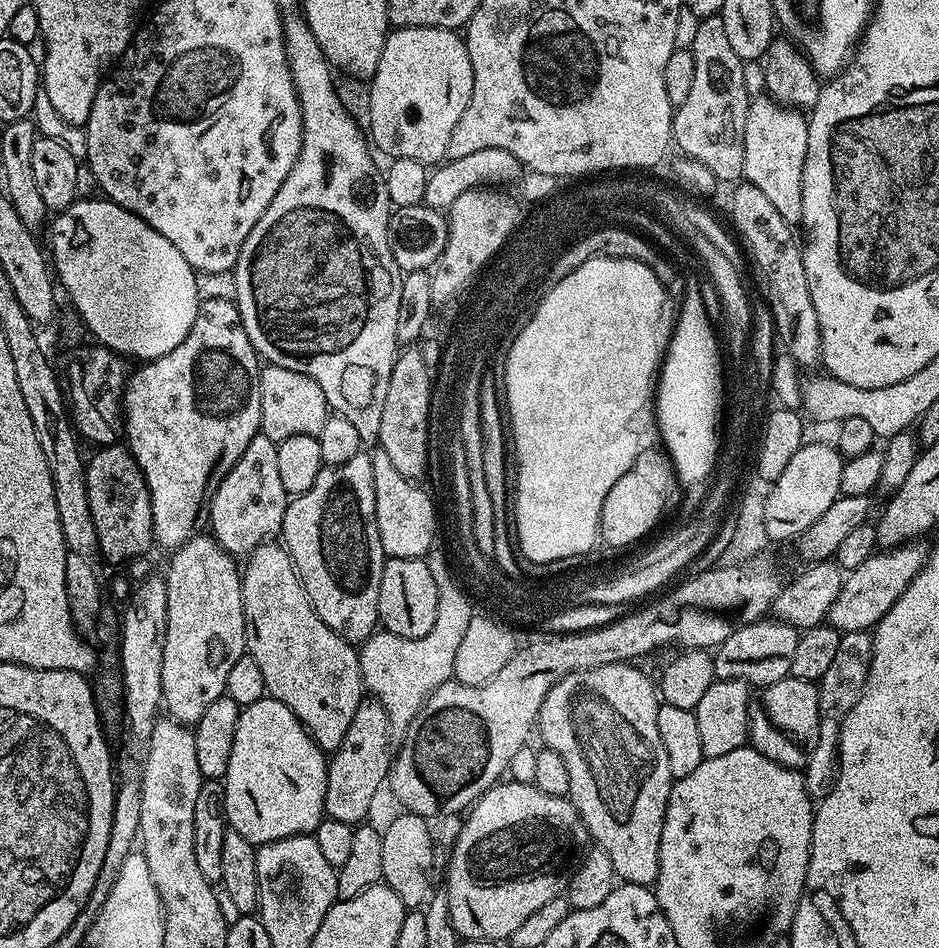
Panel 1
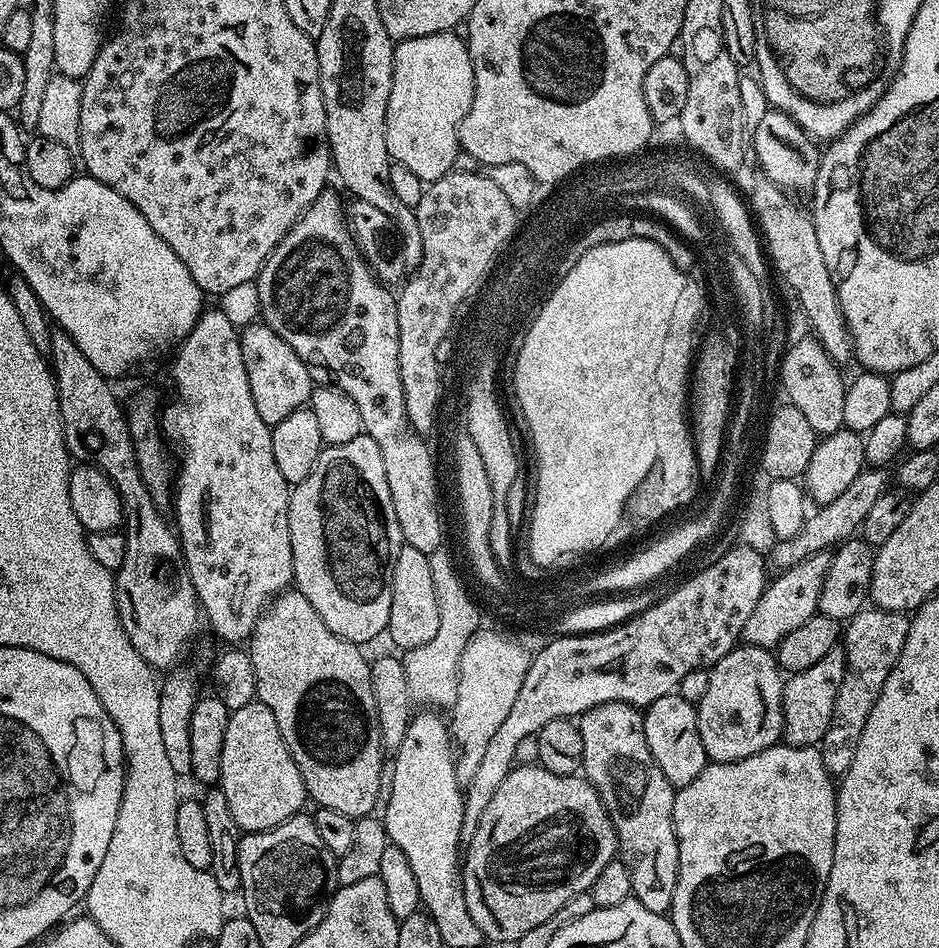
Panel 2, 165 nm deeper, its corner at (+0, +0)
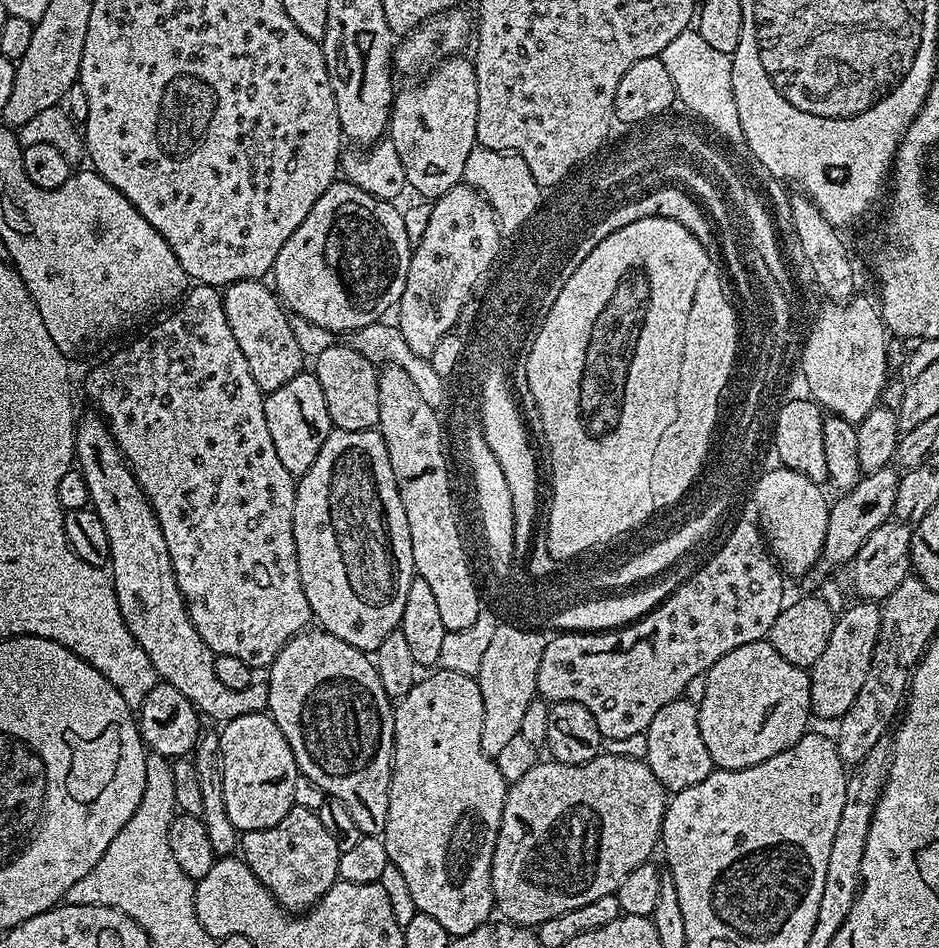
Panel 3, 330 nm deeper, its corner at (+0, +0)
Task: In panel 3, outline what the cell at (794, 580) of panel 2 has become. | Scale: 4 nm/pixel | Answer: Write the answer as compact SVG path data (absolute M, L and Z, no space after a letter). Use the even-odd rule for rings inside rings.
M889 466L882 470L861 475L851 491L837 495L831 501L826 522L826 542L822 546L819 571L832 574L839 564L847 565L858 554L862 542L874 534L878 526L889 523L893 519L894 498L896 497L896 485L898 472L895 467Z

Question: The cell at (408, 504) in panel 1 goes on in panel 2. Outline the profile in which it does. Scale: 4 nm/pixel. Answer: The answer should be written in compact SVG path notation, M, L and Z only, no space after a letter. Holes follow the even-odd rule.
M325 190L296 219L292 229L278 241L275 250L270 253L262 266L259 276L254 281L258 290L258 298L260 299L260 316L263 323L268 324L270 330L274 330L274 334L278 334L278 338L282 338L292 347L294 354L298 354L298 358L305 360L309 366L321 364L336 379L333 380L335 387L347 394L354 402L354 406L358 406L358 414L362 414L364 432L370 438L374 438L374 442L378 442L378 450L382 450L382 466L386 466L386 482L390 482L390 498L394 498L394 514L398 514L398 526L404 535L404 543L414 546L414 550L422 550L431 554L436 551L443 534L442 526L439 522L441 508L439 502L434 500L434 494L438 491L438 484L436 484L436 464L432 461L432 452L428 449L427 442L424 441L427 439L421 433L413 430L412 424L406 414L406 394L402 394L402 374L398 372L398 310L396 309L396 296L393 293L388 293L391 291L376 279L376 273L364 261L364 256L360 252L360 248L356 244L352 232L348 229L345 201L340 201L341 193L339 191L337 191L338 193L332 191Z

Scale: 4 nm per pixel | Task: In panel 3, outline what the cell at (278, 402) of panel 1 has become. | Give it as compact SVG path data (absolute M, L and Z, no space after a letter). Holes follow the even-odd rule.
M260 280L234 282L223 289L222 295L226 322L230 322L230 330L234 330L234 342L238 342L238 350L246 357L254 382L267 394L278 390L278 386L286 386L290 378L297 376L305 367L306 357L298 346L298 338L294 338L289 313L282 307L280 297L265 284Z

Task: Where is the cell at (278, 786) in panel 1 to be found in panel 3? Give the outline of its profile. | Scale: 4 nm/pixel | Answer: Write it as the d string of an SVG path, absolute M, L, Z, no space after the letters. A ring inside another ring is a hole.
M267 711L242 714L242 718L227 721L219 733L222 794L226 798L226 814L230 814L230 822L234 822L241 833L278 826L297 803L298 769L286 734L278 730Z

